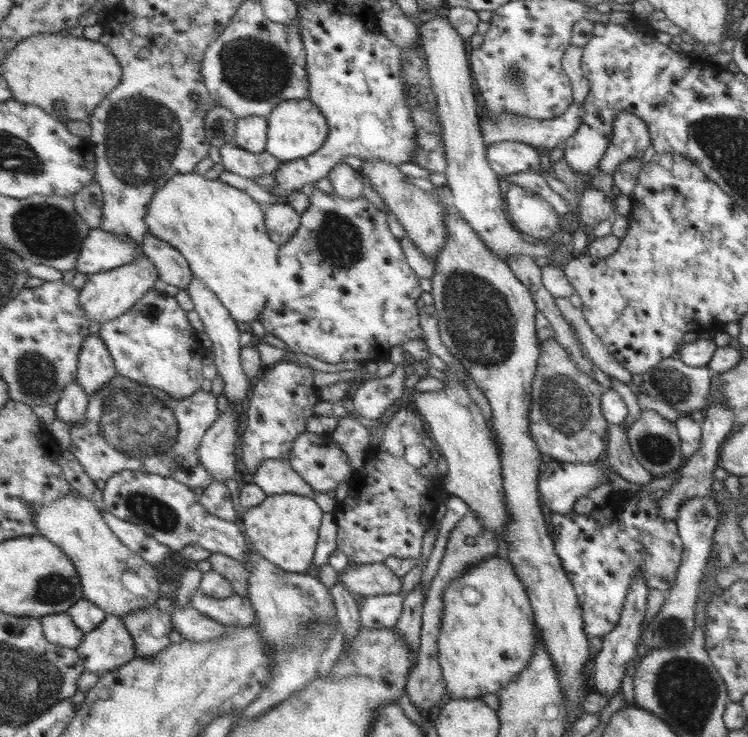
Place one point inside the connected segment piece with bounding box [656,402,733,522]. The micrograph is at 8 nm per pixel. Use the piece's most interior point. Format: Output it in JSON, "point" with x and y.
{"point":[695,482]}

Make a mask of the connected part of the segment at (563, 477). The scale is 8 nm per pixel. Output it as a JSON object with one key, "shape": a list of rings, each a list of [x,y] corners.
{"shape":[[[545,455],[540,464],[540,494],[545,506],[561,514],[572,511],[574,503],[600,484],[610,484],[595,463],[561,462]]]}

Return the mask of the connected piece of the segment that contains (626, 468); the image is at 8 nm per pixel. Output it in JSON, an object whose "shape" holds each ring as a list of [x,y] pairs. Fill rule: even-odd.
{"shape":[[[613,427],[607,433],[605,457],[608,466],[627,482],[645,485],[651,476],[633,456],[625,430]]]}

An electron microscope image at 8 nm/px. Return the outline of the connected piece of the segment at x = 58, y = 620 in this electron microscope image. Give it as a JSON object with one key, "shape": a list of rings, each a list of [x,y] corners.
{"shape":[[[68,612],[51,613],[40,621],[44,623],[44,633],[48,642],[76,649],[84,641],[85,632],[76,625]]]}

